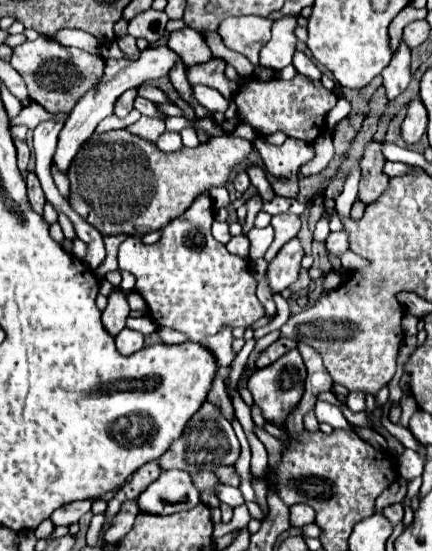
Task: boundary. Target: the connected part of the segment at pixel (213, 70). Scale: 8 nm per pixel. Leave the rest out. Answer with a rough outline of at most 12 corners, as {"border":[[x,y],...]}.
{"border":[[220,57],[186,69],[190,85],[208,85],[226,99],[236,85],[224,75]]}

